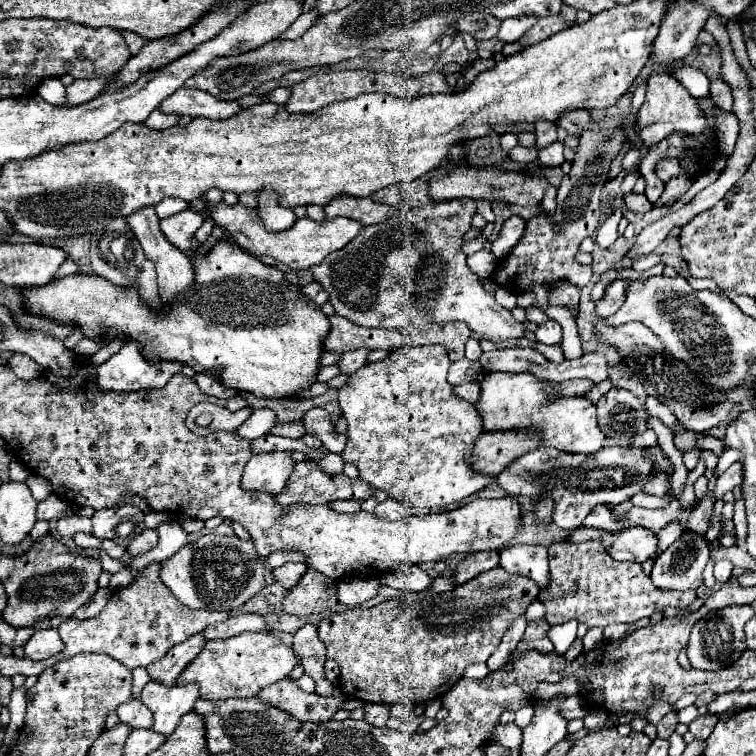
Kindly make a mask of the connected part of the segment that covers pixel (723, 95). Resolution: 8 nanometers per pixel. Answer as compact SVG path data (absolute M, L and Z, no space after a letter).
M713 80L711 82L711 100L723 110L723 112L733 112L733 98L731 98L731 90L727 84L723 84L721 80Z

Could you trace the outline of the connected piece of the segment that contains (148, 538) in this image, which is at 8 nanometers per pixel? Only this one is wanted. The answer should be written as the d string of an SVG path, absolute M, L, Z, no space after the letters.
M145 530L143 534L135 536L135 538L129 542L127 550L129 550L133 556L139 556L139 554L151 550L151 548L157 544L157 538L159 538L159 536L157 536L157 530Z

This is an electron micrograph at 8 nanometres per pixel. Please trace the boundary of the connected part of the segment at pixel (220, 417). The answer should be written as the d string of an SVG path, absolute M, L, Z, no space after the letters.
M203 402L193 406L187 416L187 428L195 434L211 434L211 432L233 432L251 416L251 408L243 408L239 412L220 410L216 404Z

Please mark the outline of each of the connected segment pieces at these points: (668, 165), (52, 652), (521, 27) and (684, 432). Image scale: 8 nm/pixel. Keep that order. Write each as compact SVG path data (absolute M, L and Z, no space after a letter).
M663 158L663 160L659 160L659 164L655 166L655 174L663 182L669 182L673 176L679 176L681 174L681 158Z
M55 628L37 630L25 644L25 656L31 660L45 660L57 656L63 650L63 642Z
M527 14L527 16L507 18L507 20L503 20L497 38L501 38L505 44L507 44L507 42L517 42L531 26L535 26L535 22L537 22L537 18L535 18L533 14L531 14L531 16Z
M677 424L677 426L673 428L673 436L675 436L675 446L677 446L677 450L689 452L689 450L695 450L695 448L697 448L697 438L699 438L699 436L707 436L707 432L705 432L705 434L697 434L697 432L687 430L687 428L683 428L681 424Z

